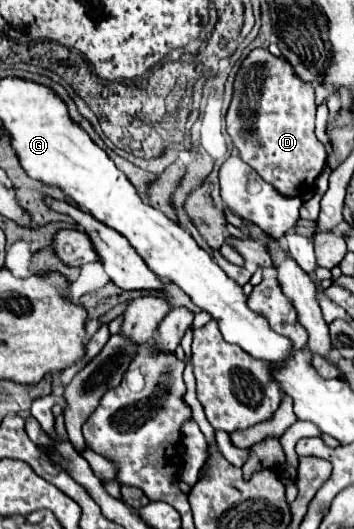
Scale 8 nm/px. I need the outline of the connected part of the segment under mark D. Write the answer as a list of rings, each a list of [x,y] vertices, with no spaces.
[[[255,48],[243,58],[233,82],[233,100],[227,112],[227,134],[243,162],[283,196],[303,196],[315,190],[327,152],[315,136],[315,90],[301,80],[283,56]]]

